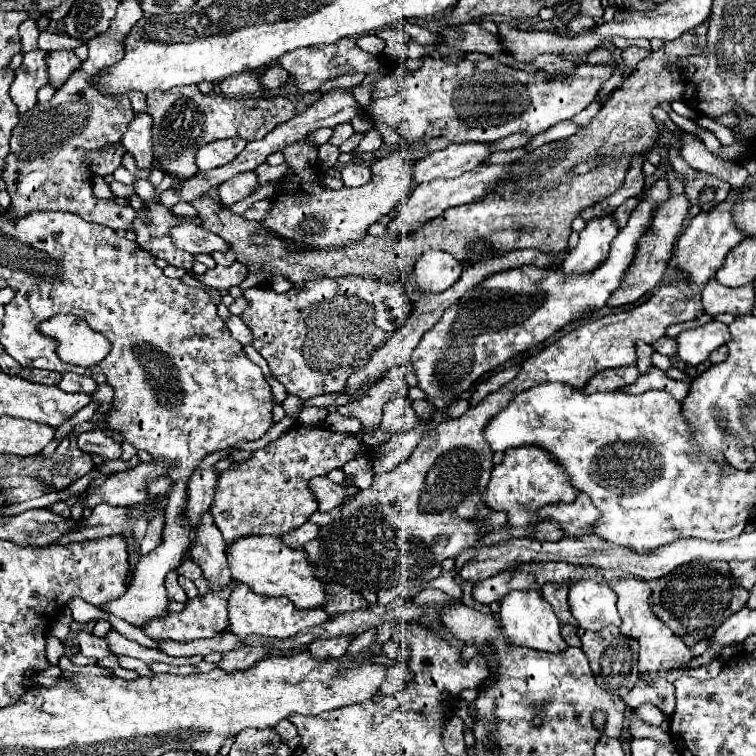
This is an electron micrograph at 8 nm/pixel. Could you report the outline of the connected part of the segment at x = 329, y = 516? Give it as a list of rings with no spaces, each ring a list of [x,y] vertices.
[[[353,495],[352,497],[348,497],[344,500],[344,503],[340,505],[340,507],[336,507],[336,509],[332,509],[332,511],[328,511],[328,513],[322,513],[322,511],[316,511],[312,517],[310,517],[310,521],[312,523],[316,523],[316,525],[326,525],[326,523],[332,523],[338,515],[340,515],[340,509],[348,503],[348,501],[352,501],[352,499],[355,499],[356,495]]]

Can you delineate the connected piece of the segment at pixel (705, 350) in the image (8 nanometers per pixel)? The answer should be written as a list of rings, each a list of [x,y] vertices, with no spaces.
[[[714,319],[714,321],[706,323],[706,325],[702,325],[702,327],[682,331],[676,337],[678,357],[682,361],[686,361],[688,365],[700,365],[710,357],[710,353],[716,347],[724,345],[726,341],[730,341],[728,327]]]

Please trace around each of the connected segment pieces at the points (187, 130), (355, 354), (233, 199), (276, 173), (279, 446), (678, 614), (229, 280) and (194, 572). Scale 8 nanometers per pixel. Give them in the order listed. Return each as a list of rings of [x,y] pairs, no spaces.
[[[182,85],[182,87],[172,87],[170,91],[152,91],[146,95],[146,103],[148,103],[148,113],[154,119],[152,125],[152,151],[154,151],[154,165],[160,165],[168,175],[172,175],[174,179],[188,179],[192,175],[198,173],[196,167],[196,151],[212,141],[218,139],[228,139],[228,137],[242,137],[246,141],[256,141],[256,139],[264,139],[272,129],[276,129],[280,123],[292,119],[296,115],[294,105],[286,99],[286,97],[245,97],[230,98],[212,91],[208,95],[200,93],[200,89],[196,85]]]
[[[324,277],[324,281],[312,281],[312,285],[300,293],[290,289],[282,295],[268,287],[252,287],[244,291],[244,299],[248,307],[240,319],[252,331],[254,349],[268,361],[272,377],[286,387],[286,393],[302,401],[324,393],[336,393],[340,387],[344,389],[344,381],[354,369],[364,365],[364,361],[392,337],[396,325],[404,321],[404,305],[410,305],[404,297],[402,283],[380,283],[364,277],[340,277],[340,281],[328,281]]]
[[[240,173],[228,181],[224,181],[218,187],[218,197],[220,203],[224,205],[232,205],[242,201],[244,197],[248,197],[256,187],[256,173]]]
[[[266,162],[262,163],[255,169],[255,172],[258,175],[257,188],[260,188],[262,185],[264,185],[267,182],[277,181],[281,179],[284,173],[288,171],[288,169],[290,169],[290,167],[288,167],[286,163],[283,163],[278,166],[270,166]]]
[[[294,425],[276,441],[252,453],[252,457],[238,465],[238,469],[224,471],[216,485],[216,497],[210,513],[224,535],[226,543],[246,535],[276,535],[300,527],[318,509],[316,497],[310,491],[310,479],[328,475],[332,469],[356,459],[364,445],[360,437],[348,433],[334,433],[324,427]]]
[[[694,561],[674,569],[670,575],[654,579],[652,613],[674,631],[688,647],[710,637],[732,613],[740,611],[750,593],[732,577],[728,561]]]
[[[234,261],[230,267],[222,267],[216,265],[214,269],[208,269],[204,275],[198,277],[198,281],[206,287],[214,287],[214,289],[230,289],[234,285],[240,285],[244,281],[244,277],[248,275],[248,269]]]
[[[186,561],[184,565],[180,565],[178,575],[184,575],[184,577],[186,577],[186,579],[190,579],[190,581],[196,581],[196,579],[200,579],[200,577],[202,577],[202,573],[200,573],[198,565],[194,565],[194,561]]]

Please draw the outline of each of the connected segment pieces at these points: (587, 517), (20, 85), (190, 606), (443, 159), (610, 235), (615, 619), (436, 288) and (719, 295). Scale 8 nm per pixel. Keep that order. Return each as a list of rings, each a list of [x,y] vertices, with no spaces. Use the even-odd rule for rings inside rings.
[[[578,495],[574,503],[564,505],[548,505],[538,511],[540,517],[548,517],[550,521],[558,521],[564,529],[566,537],[582,537],[592,533],[592,525],[596,519],[600,519],[600,511],[594,509],[592,501],[588,497]]]
[[[36,49],[24,55],[24,63],[14,71],[14,83],[10,85],[10,97],[20,113],[36,105],[36,93],[48,83],[46,69],[48,51]]]
[[[228,589],[228,593],[220,593],[220,597],[216,597],[216,593],[208,593],[204,597],[190,599],[182,613],[170,613],[164,621],[152,621],[144,633],[152,639],[154,635],[168,635],[172,641],[194,641],[222,633],[228,629],[226,601],[230,593],[232,589]]]
[[[448,145],[444,151],[420,157],[414,165],[412,181],[414,185],[420,185],[438,177],[460,177],[462,173],[478,167],[484,159],[488,159],[488,155],[488,145]]]
[[[612,215],[586,223],[584,231],[580,233],[578,247],[570,251],[562,261],[564,273],[582,275],[600,267],[606,261],[604,257],[608,257],[610,243],[616,235],[618,235],[618,227]]]
[[[576,581],[570,585],[568,607],[582,629],[600,631],[604,625],[620,625],[616,593],[606,583]]]
[[[426,251],[414,267],[414,281],[420,293],[442,293],[460,279],[462,269],[450,253]]]
[[[710,281],[702,291],[702,307],[704,313],[708,313],[710,317],[716,317],[720,313],[730,313],[730,315],[752,313],[754,289],[752,285],[730,289],[720,285],[718,281]]]

